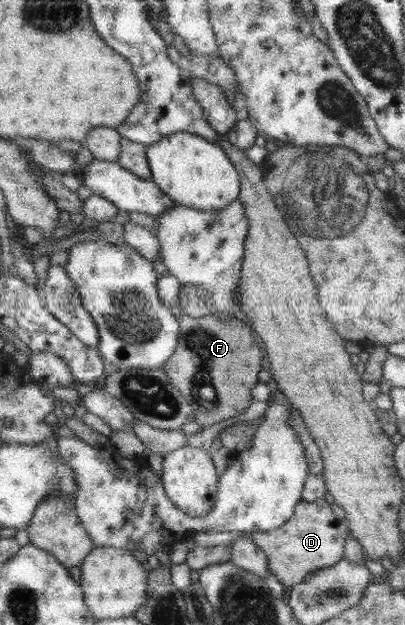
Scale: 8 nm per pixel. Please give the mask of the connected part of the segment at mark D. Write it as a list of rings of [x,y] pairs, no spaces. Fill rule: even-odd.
[[[302,499],[294,516],[285,525],[268,532],[255,532],[251,538],[268,554],[269,569],[279,583],[293,587],[305,582],[311,574],[339,563],[345,557],[350,534],[349,520],[346,516],[337,517],[325,499],[314,502]]]

